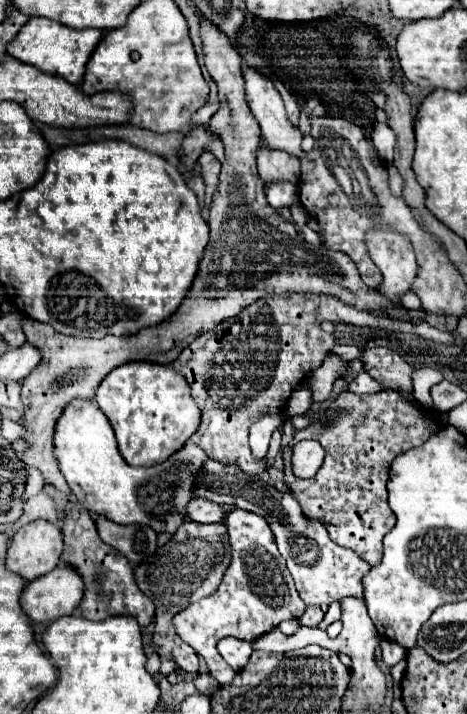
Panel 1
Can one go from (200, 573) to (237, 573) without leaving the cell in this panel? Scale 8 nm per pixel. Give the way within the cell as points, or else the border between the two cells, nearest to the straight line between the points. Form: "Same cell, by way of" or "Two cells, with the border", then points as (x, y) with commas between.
Two cells, with the border (185, 610), (190, 604), (214, 594), (222, 583), (222, 578), (224, 578), (226, 570), (228, 570), (232, 563), (232, 547), (228, 534)

